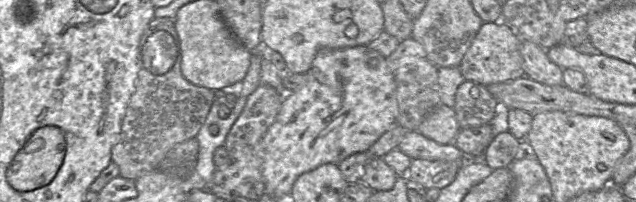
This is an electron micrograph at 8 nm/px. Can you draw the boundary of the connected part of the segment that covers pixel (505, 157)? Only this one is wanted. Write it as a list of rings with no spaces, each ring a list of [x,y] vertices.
[[[498,127],[482,159],[493,170],[507,168],[523,152],[525,152],[524,141],[516,139],[507,129]]]

